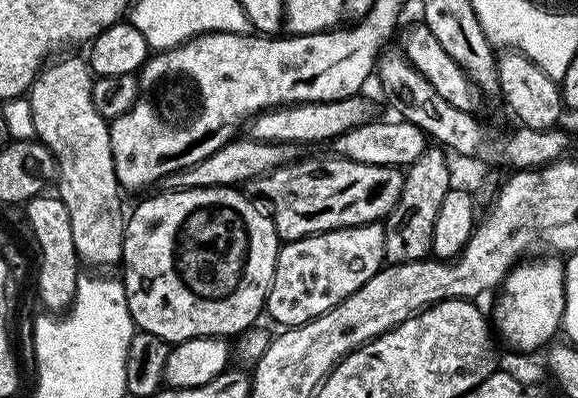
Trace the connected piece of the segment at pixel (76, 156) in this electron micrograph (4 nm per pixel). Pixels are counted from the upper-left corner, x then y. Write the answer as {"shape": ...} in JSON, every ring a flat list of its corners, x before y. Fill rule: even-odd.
{"shape":[[83,56,68,57,65,61,45,64,36,74,36,80,30,86,27,98,30,111,33,113,35,136,47,145,54,155,58,170,58,196,70,215,70,231,74,231,74,247,85,266,121,264,124,255,124,227,126,224,126,208,120,202,122,186,116,177,114,155,110,143,109,122,96,107,92,99,94,74,88,68]]}

